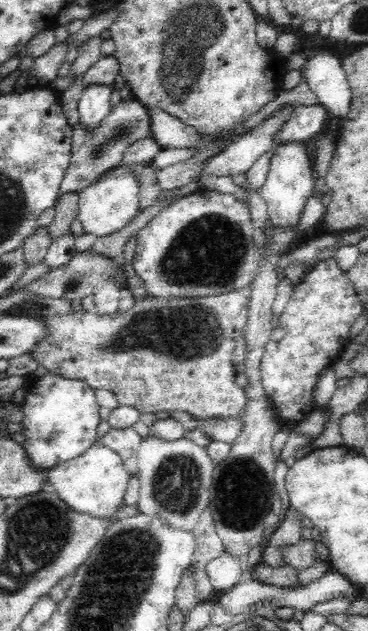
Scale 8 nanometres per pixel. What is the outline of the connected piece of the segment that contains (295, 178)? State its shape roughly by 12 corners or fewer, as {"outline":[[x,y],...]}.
{"outline":[[310,141],[276,145],[260,189],[272,225],[298,227],[316,191]]}

